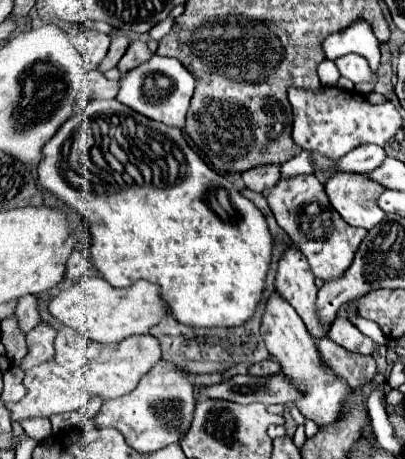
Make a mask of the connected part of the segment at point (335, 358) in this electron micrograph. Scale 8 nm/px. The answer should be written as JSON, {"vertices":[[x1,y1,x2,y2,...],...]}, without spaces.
{"vertices":[[328,337,316,339,316,349,320,357,332,367,332,371,342,377,350,387,362,387,376,375,376,363,370,355,358,355,342,349]]}

